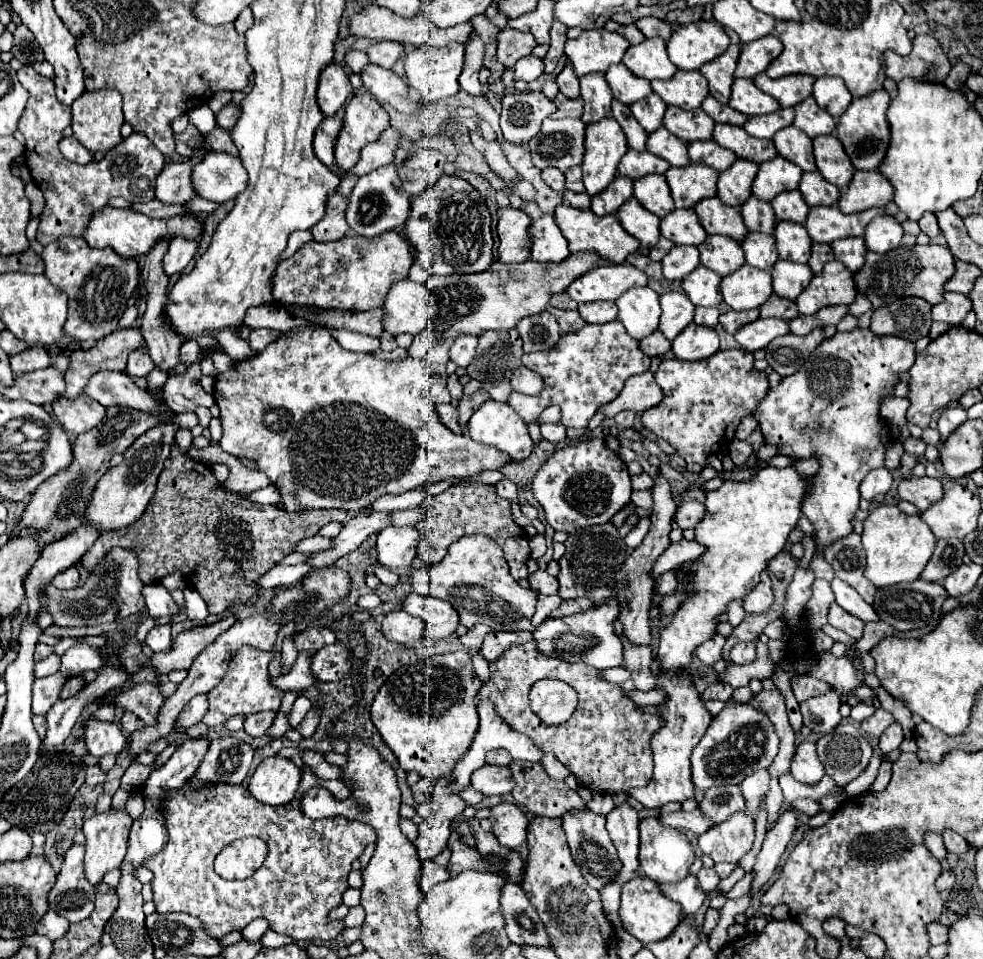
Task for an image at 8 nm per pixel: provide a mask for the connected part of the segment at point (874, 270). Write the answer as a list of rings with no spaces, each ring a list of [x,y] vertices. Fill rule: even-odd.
[[[939,243],[929,245],[915,245],[915,247],[897,247],[883,255],[867,251],[865,265],[855,273],[855,285],[857,293],[865,295],[873,309],[881,309],[885,305],[891,305],[897,299],[903,297],[921,297],[927,303],[935,305],[943,301],[943,283],[953,275],[955,257],[951,251]]]

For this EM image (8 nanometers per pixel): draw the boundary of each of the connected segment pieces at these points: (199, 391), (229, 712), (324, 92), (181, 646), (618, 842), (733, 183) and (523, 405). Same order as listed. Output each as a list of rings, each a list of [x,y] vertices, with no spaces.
[[[209,347],[201,349],[201,357],[199,361],[187,365],[187,371],[181,375],[173,375],[167,379],[165,387],[163,387],[163,399],[165,405],[175,411],[175,413],[183,413],[183,411],[195,411],[197,407],[213,407],[215,399],[203,391],[203,387],[199,385],[199,377],[201,377],[201,361],[205,357],[211,357],[215,351]]]
[[[251,645],[239,647],[237,653],[231,657],[229,669],[227,669],[225,677],[221,679],[221,683],[207,693],[209,709],[207,709],[207,713],[203,715],[201,721],[209,729],[213,729],[213,727],[223,725],[225,721],[229,721],[235,715],[251,715],[251,713],[259,713],[259,711],[275,711],[275,713],[279,713],[283,691],[277,689],[269,681],[267,665],[269,665],[269,651],[253,649]]]
[[[337,61],[329,63],[321,71],[319,87],[317,87],[317,101],[323,115],[333,115],[335,111],[339,111],[351,93],[353,93],[353,85],[349,81],[345,67]]]
[[[229,617],[223,621],[211,623],[211,625],[181,631],[173,639],[173,643],[167,651],[155,653],[151,657],[151,667],[153,667],[155,679],[161,679],[161,675],[167,675],[177,669],[187,669],[187,665],[191,665],[191,661],[197,657],[197,653],[201,653],[207,645],[211,645],[211,641],[215,641],[215,637],[219,637],[219,633],[227,631],[233,623],[235,623],[235,617]]]
[[[623,803],[607,815],[607,831],[623,861],[623,879],[631,879],[631,873],[639,869],[639,817],[637,811]]]
[[[737,159],[729,169],[719,175],[717,197],[731,207],[741,207],[751,197],[751,183],[757,173],[755,163]]]
[[[615,319],[605,325],[585,325],[581,331],[561,335],[561,339],[549,351],[525,353],[523,365],[537,371],[545,381],[543,391],[533,397],[515,391],[511,393],[509,405],[515,409],[515,413],[519,413],[519,417],[523,417],[523,421],[535,423],[545,407],[559,405],[561,423],[565,427],[587,427],[597,409],[621,393],[629,377],[641,375],[649,369],[649,357]]]

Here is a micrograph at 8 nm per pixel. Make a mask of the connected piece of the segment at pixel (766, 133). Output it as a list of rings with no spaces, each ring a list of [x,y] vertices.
[[[787,107],[787,109],[779,109],[775,113],[769,115],[755,115],[749,117],[749,121],[743,125],[743,129],[751,135],[751,137],[761,137],[761,139],[771,139],[779,129],[789,127],[795,119],[795,109]]]

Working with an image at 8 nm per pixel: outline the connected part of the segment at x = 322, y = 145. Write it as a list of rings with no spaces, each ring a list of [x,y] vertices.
[[[337,115],[337,117],[323,119],[321,125],[315,131],[315,139],[313,139],[315,155],[327,167],[333,167],[333,163],[335,163],[335,157],[333,157],[333,141],[335,141],[339,129],[341,129],[341,117]]]

